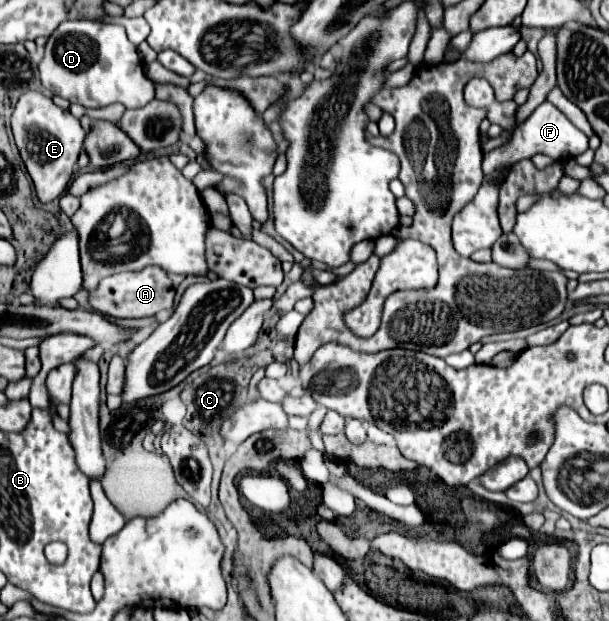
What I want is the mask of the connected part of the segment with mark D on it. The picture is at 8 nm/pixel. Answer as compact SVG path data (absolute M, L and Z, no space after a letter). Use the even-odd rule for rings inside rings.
M92 20L62 22L46 42L38 70L46 90L86 108L102 108L114 102L126 108L142 108L154 100L156 84L146 78L136 46L126 38L126 30L120 24L100 24Z

